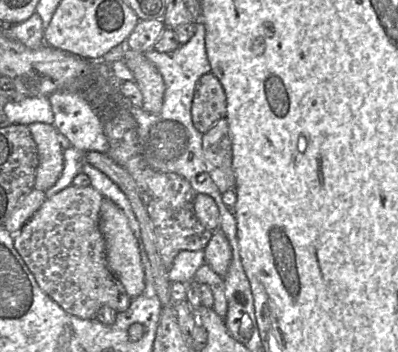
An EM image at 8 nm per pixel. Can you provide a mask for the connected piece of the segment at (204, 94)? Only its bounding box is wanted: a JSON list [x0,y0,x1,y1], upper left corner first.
[191,72,226,134]

